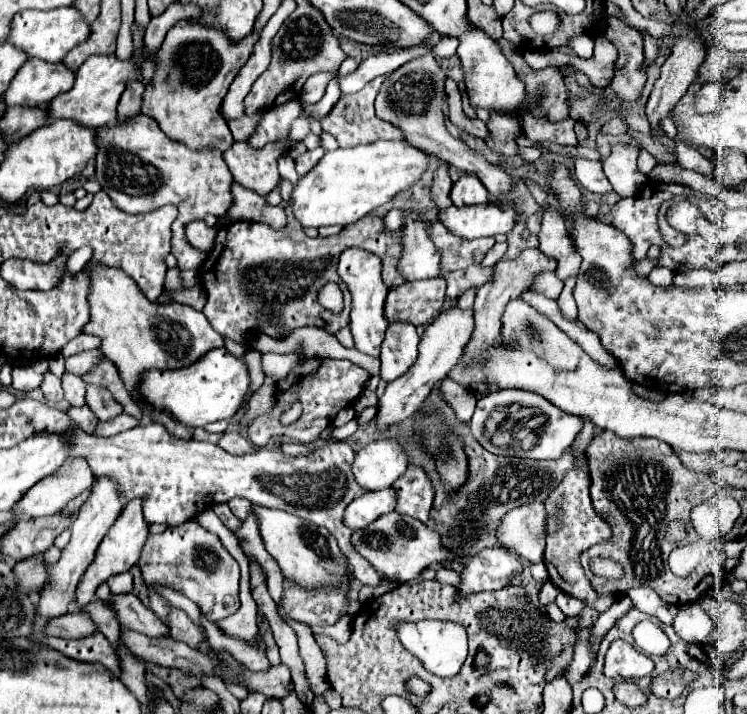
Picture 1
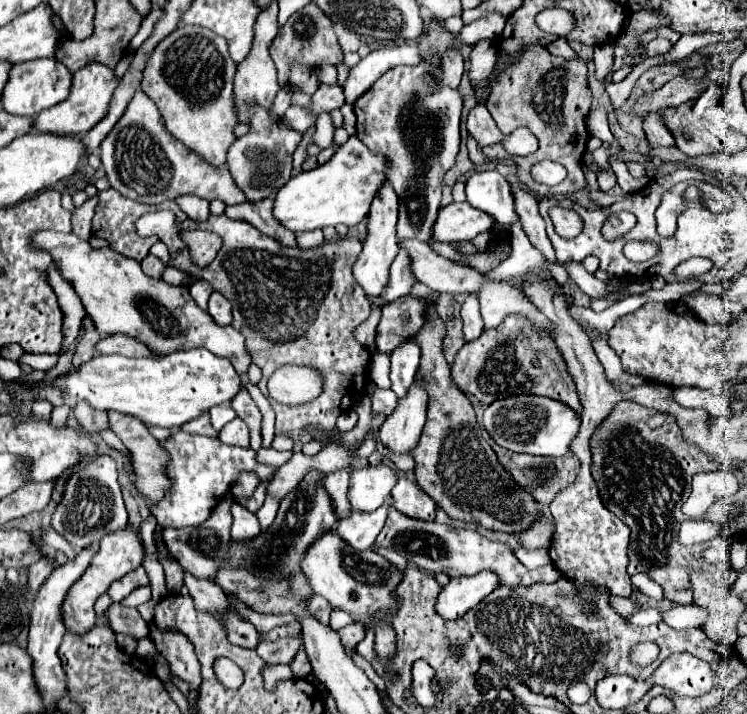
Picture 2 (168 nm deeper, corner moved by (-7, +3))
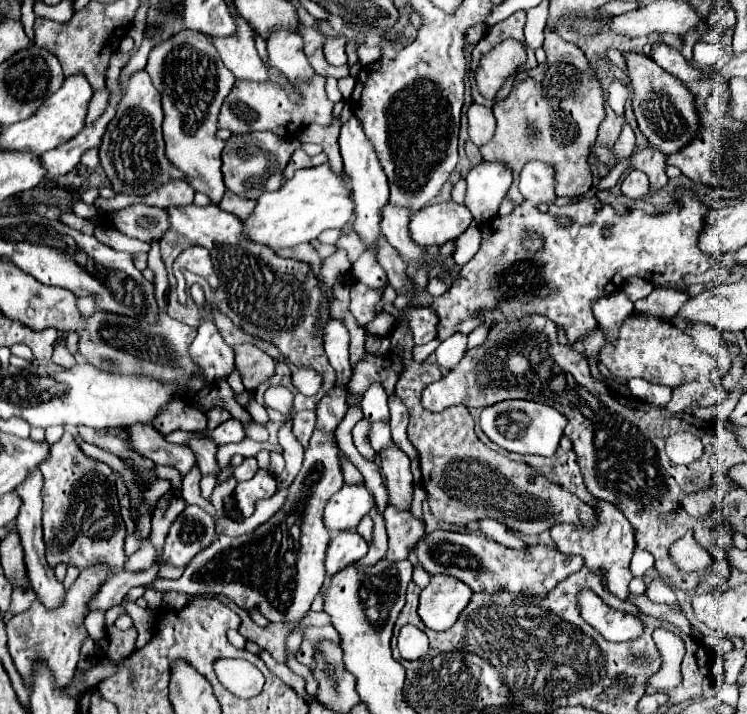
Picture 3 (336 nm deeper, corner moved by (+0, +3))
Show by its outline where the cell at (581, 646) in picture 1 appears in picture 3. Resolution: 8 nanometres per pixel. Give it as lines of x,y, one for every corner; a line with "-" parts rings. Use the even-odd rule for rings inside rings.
654,577
654,581
648,585
648,597
654,603
668,603
668,605
678,605
674,589
662,579
662,577

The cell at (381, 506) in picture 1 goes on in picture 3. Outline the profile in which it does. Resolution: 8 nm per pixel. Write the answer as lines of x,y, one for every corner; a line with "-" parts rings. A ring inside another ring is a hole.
344,531
328,543
326,551
326,581
330,581
338,571
362,559
368,551
368,543
356,535
356,531

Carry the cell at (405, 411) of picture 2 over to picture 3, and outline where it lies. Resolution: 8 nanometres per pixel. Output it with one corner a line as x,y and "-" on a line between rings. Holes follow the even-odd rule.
392,445
380,453
380,467
386,477
388,503
398,511
408,511
414,495
414,477
410,473
410,459

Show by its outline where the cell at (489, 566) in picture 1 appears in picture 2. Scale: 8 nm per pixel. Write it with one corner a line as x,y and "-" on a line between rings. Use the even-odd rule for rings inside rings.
493,571
451,579
439,593
435,609
443,619
457,619
485,599
495,587
499,587
499,575

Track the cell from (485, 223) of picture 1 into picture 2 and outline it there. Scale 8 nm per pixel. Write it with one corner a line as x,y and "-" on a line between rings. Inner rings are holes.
467,201
449,203
439,211
437,223
433,227
433,237
437,241
447,241
447,243
469,241
479,233
491,231
495,223
497,221
489,213
471,207

